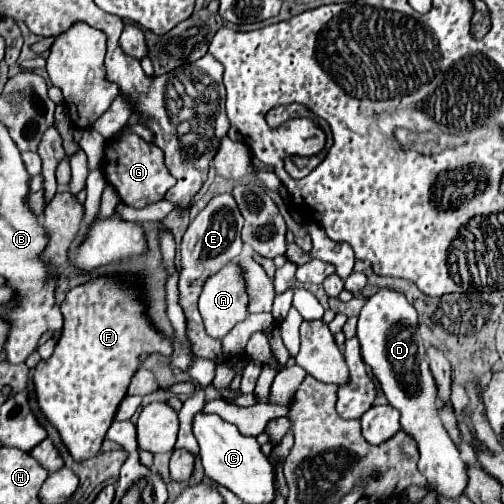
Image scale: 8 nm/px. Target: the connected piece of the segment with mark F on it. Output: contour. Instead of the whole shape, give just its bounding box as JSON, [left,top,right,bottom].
[35,277,173,461]

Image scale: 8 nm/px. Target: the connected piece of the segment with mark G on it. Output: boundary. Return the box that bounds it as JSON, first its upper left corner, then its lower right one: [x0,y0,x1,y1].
[103,133,175,209]

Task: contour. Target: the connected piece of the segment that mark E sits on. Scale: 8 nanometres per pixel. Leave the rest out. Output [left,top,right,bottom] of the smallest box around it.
[179,193,243,361]

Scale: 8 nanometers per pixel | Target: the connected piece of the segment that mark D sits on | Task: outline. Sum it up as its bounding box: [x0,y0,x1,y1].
[357,287,467,499]

